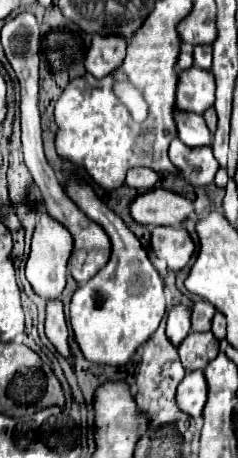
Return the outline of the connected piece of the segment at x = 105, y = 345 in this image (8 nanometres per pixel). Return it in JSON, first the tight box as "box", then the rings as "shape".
{"box":[60,170,166,366],"shape":[[[72,170],[60,172],[60,182],[70,200],[96,224],[104,228],[112,242],[112,256],[108,264],[90,278],[84,286],[80,286],[70,302],[70,324],[74,330],[74,338],[86,360],[94,364],[108,366],[124,366],[132,354],[142,346],[158,328],[166,312],[164,284],[152,266],[146,250],[140,240],[130,232],[120,216],[116,216],[92,190],[86,178]]]}

